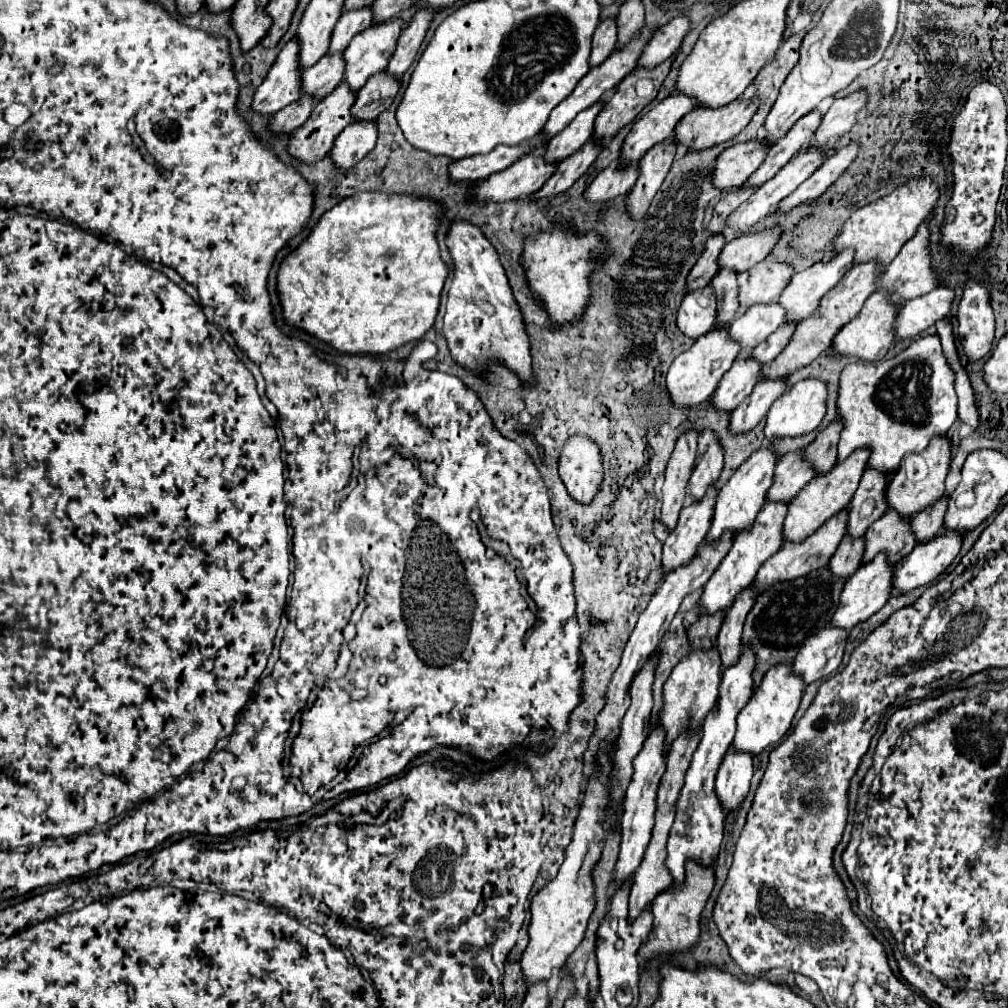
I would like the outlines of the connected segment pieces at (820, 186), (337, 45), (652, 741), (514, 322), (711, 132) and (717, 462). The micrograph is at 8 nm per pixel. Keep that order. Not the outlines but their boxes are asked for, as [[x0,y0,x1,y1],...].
[[776,144,860,212],[330,8,372,54],[614,724,666,888],[444,220,532,380],[674,98,760,150],[688,430,724,500]]

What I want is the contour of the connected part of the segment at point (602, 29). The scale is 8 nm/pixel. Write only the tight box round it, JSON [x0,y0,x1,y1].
[590,18,618,66]

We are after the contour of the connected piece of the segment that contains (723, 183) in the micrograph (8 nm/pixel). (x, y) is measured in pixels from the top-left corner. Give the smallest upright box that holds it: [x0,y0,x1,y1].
[712,138,770,190]

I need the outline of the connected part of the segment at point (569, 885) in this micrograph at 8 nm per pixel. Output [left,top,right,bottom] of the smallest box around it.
[522,752,612,982]

